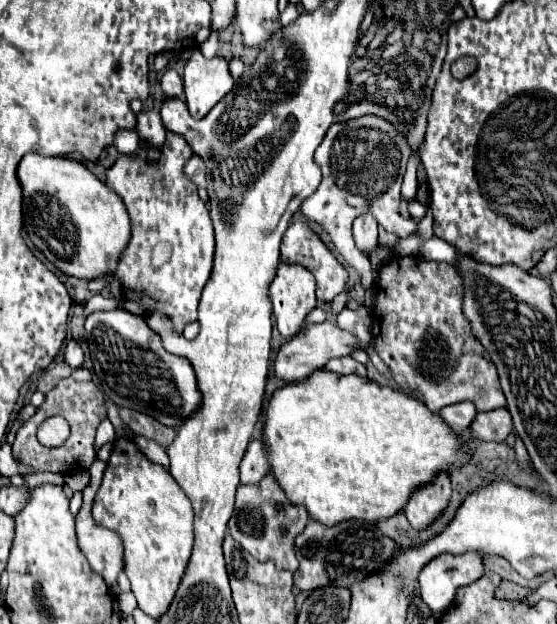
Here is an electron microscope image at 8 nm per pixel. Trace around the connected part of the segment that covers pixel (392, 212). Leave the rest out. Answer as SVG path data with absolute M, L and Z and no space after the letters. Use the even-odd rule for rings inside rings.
M363 116L343 124L333 124L321 142L321 150L315 154L315 162L323 172L323 180L317 192L307 198L307 204L301 206L301 214L309 222L319 224L329 234L337 254L359 274L365 290L373 286L373 266L369 266L367 258L355 248L351 224L357 216L371 214L379 226L399 238L405 238L417 230L415 222L399 214L399 190L409 154L411 150L399 132L377 116Z

